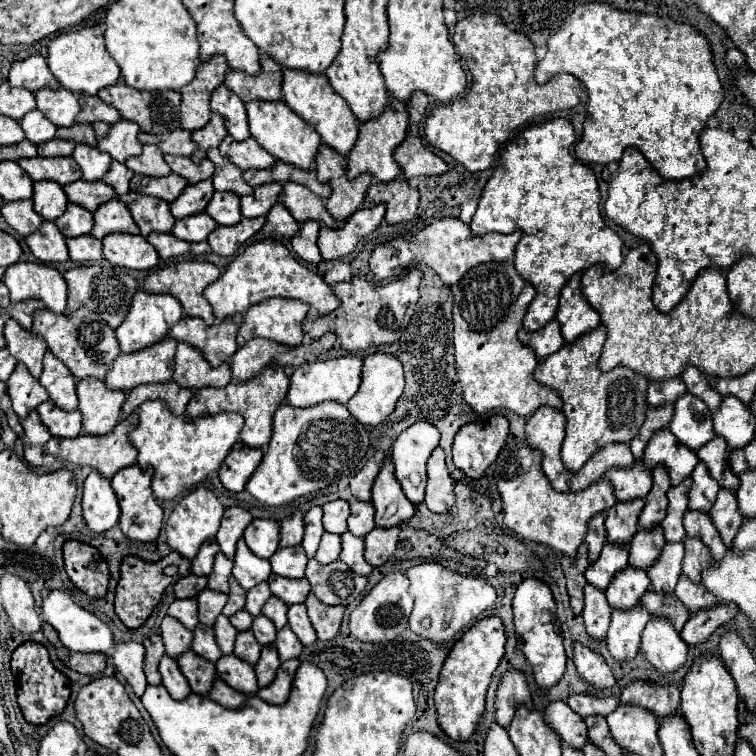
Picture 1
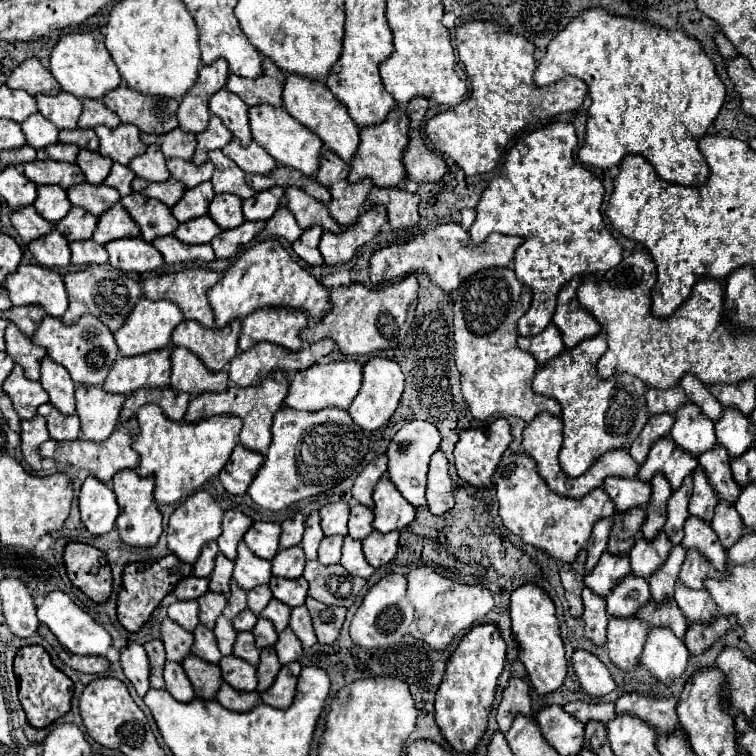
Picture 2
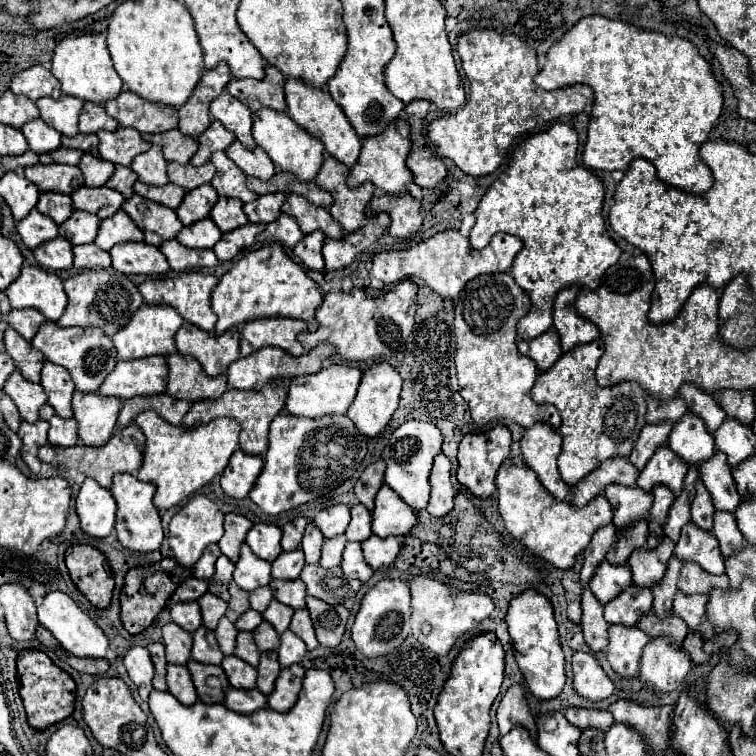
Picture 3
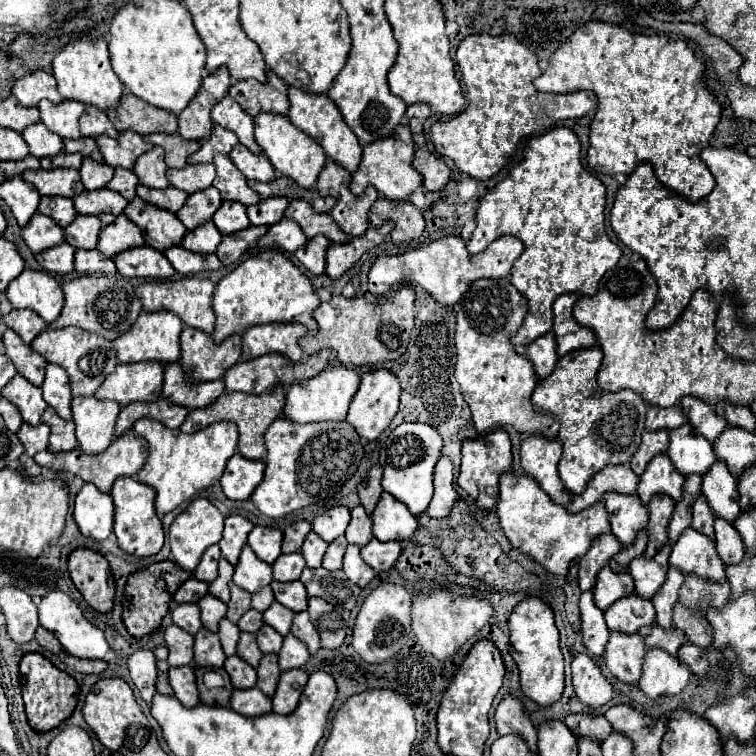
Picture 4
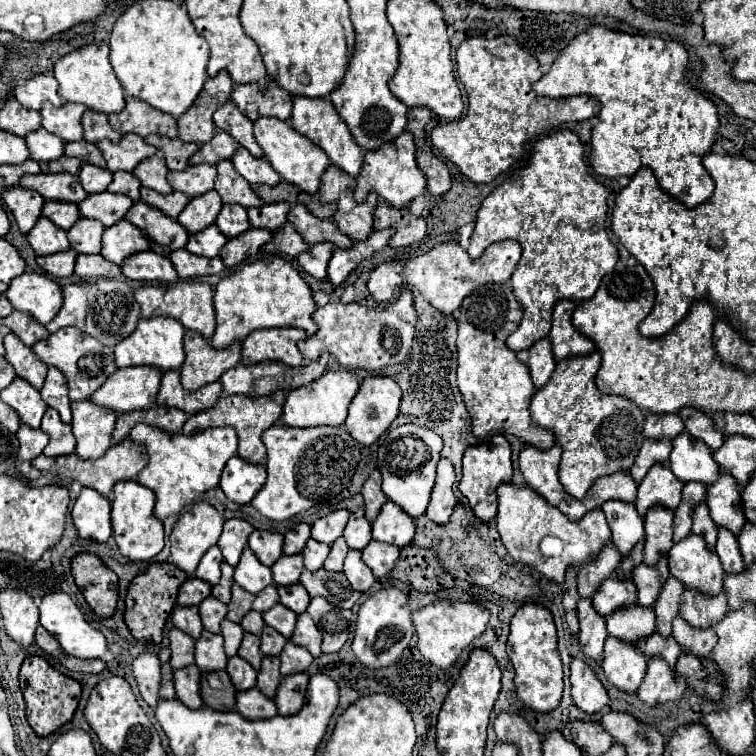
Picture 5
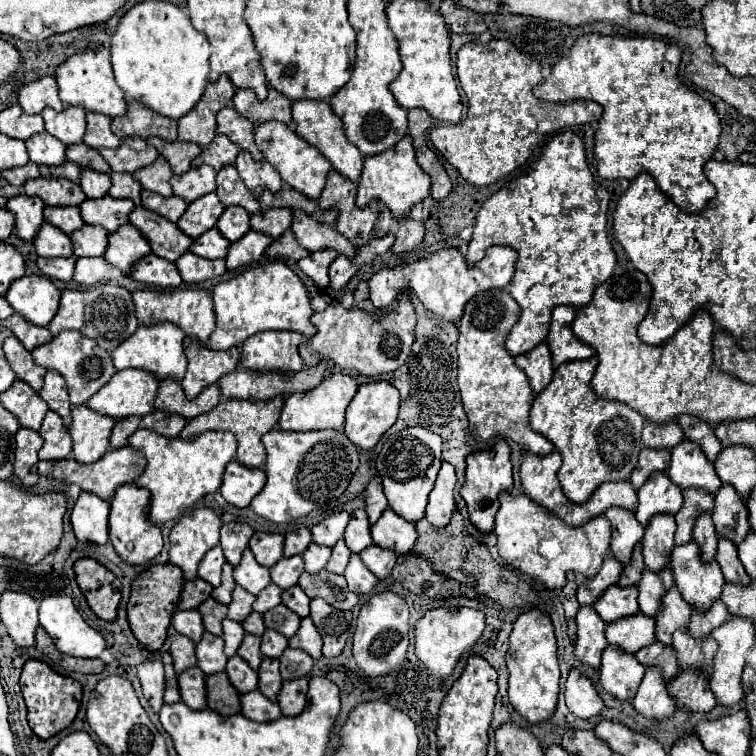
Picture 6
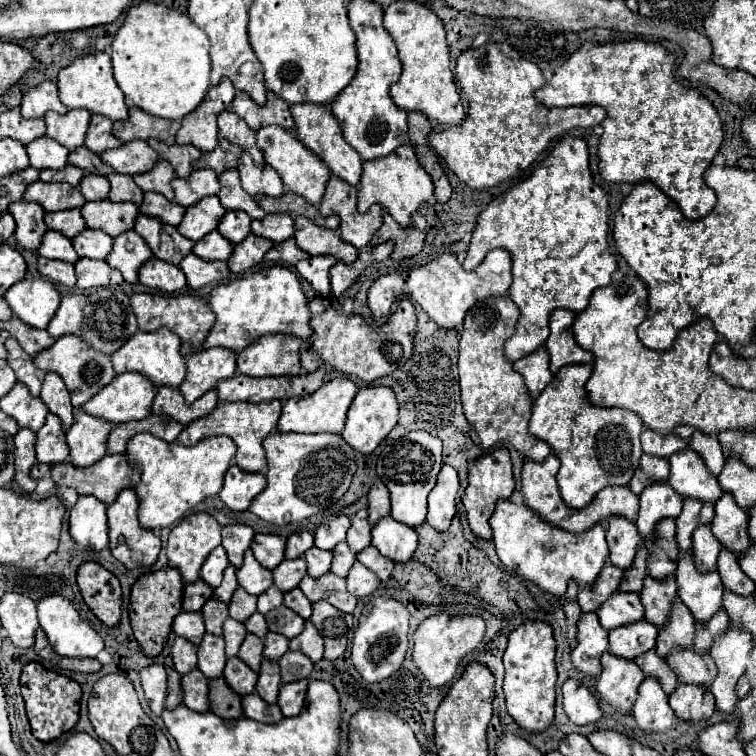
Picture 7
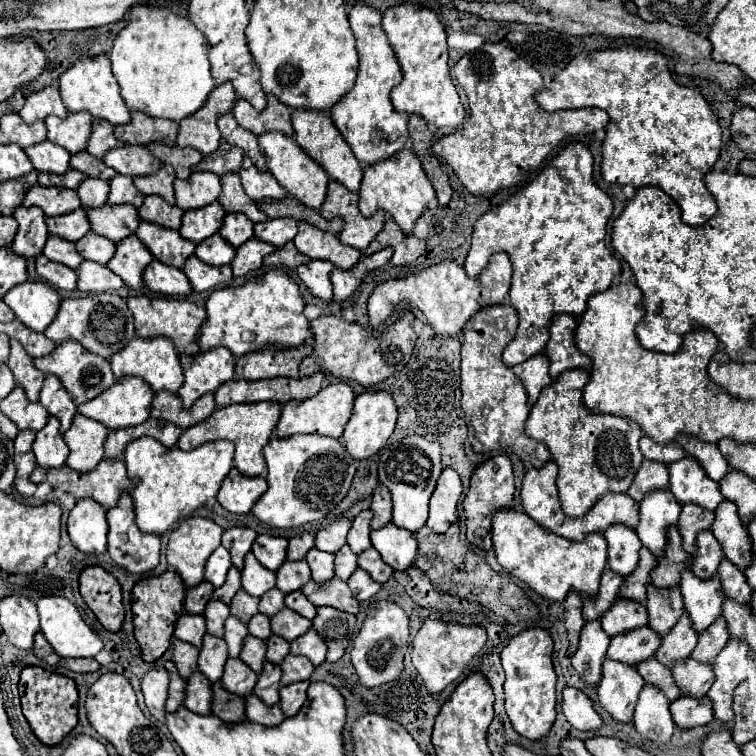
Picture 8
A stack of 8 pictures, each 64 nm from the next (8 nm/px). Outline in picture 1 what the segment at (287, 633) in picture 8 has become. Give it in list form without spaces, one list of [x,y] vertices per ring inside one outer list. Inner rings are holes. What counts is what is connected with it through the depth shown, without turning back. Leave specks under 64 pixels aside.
[[[270,596],[270,600],[262,606],[262,614],[268,616],[276,624],[278,630],[282,630],[286,626],[286,622],[288,622],[288,618],[286,618],[288,604],[282,602],[282,600],[278,600],[276,596]]]

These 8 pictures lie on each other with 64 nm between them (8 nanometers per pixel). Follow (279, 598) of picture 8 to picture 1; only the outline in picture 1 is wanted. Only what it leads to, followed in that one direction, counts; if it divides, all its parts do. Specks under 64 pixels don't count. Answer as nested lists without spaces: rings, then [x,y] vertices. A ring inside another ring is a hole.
[[[260,582],[258,586],[254,586],[252,590],[248,590],[248,596],[246,596],[246,610],[252,614],[252,616],[258,616],[260,614],[260,608],[266,604],[266,600],[272,596],[270,588],[268,588],[268,582]]]

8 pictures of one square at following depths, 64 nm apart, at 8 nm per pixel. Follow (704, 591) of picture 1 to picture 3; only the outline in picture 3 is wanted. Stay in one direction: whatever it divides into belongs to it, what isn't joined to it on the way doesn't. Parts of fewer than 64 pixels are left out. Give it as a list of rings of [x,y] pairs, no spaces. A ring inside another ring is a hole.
[[[676,592],[674,612],[688,624],[692,632],[700,632],[706,640],[714,636],[714,624],[710,624],[706,614],[708,596],[686,596],[684,592]]]

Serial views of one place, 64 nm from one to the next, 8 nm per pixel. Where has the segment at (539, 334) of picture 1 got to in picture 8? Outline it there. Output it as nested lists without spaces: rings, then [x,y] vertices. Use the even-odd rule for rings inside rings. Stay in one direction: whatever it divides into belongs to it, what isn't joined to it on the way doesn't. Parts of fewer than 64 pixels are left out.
[[[544,352],[528,358],[522,364],[512,366],[512,370],[524,382],[524,388],[528,392],[528,404],[530,406],[536,402],[536,398],[542,392],[542,388],[552,382],[552,378],[548,374],[548,356]]]

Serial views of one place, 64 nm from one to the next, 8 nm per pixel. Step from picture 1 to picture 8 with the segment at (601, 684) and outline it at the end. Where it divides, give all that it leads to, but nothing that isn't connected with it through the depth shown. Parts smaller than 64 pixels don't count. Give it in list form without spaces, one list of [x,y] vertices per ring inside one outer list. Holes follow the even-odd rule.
[[[566,686],[564,688],[564,700],[562,700],[562,710],[566,720],[578,728],[578,730],[596,730],[602,726],[600,714],[594,710],[592,700],[578,688]]]

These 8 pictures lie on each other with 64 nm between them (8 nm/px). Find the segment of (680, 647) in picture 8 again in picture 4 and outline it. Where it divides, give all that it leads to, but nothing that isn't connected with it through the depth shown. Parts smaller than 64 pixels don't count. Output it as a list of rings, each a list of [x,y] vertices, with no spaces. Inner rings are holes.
[[[678,568],[668,570],[666,574],[666,582],[662,584],[662,588],[658,588],[658,592],[652,598],[652,604],[656,608],[656,624],[660,624],[662,628],[670,628],[672,626],[672,606],[678,600],[678,590],[682,586],[684,574],[678,572]]]

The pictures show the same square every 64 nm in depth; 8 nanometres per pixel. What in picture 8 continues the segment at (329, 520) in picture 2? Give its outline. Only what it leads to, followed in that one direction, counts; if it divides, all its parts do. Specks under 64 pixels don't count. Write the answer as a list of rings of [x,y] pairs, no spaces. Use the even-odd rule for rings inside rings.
[[[340,518],[336,522],[332,522],[328,528],[322,528],[316,534],[316,548],[324,550],[324,552],[338,552],[338,548],[342,548],[342,544],[346,544],[346,534],[350,530],[350,520]]]

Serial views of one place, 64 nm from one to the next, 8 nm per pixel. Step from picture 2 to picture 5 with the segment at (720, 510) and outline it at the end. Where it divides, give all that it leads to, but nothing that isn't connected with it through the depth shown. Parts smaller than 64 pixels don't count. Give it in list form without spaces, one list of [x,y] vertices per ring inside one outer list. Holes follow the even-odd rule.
[[[718,526],[718,542],[716,542],[714,550],[720,556],[724,572],[742,572],[744,560],[742,560],[738,540],[736,540],[734,532],[730,532],[728,528]]]

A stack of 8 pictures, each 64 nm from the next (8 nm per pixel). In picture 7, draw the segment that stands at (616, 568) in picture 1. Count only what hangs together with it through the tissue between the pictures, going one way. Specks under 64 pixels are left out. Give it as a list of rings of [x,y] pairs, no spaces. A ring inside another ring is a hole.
[[[614,592],[610,600],[604,600],[604,604],[598,608],[600,624],[606,630],[626,626],[632,622],[638,622],[644,618],[644,608],[640,604],[640,598],[636,592]]]

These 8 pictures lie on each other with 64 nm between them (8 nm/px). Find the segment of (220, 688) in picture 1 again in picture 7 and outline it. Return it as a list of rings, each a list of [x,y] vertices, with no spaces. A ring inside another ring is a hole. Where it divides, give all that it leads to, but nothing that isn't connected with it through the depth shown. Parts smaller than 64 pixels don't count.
[[[256,692],[246,694],[242,698],[242,708],[244,708],[244,716],[258,720],[258,722],[266,722],[266,724],[274,724],[278,720],[282,720],[282,712],[278,708],[278,704],[268,704],[264,702]]]

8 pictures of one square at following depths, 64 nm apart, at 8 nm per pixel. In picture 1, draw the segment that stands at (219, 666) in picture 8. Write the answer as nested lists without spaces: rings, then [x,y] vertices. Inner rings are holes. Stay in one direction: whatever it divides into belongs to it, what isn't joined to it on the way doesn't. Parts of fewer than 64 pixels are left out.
[[[198,624],[198,626],[194,628],[192,650],[194,650],[198,656],[202,656],[202,658],[206,658],[206,660],[210,660],[210,662],[216,662],[216,660],[222,656],[220,648],[218,648],[218,644],[216,644],[216,638],[214,638],[214,630],[212,630],[210,626],[206,626],[206,624]]]

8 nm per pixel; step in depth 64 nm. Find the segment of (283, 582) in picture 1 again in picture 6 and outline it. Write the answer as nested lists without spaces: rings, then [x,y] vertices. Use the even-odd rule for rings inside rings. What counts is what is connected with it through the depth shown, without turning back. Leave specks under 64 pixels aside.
[[[294,586],[294,588],[288,588],[282,592],[282,604],[288,606],[292,612],[296,612],[300,618],[308,616],[308,604],[310,604],[310,598],[304,594],[304,590],[300,586]]]

